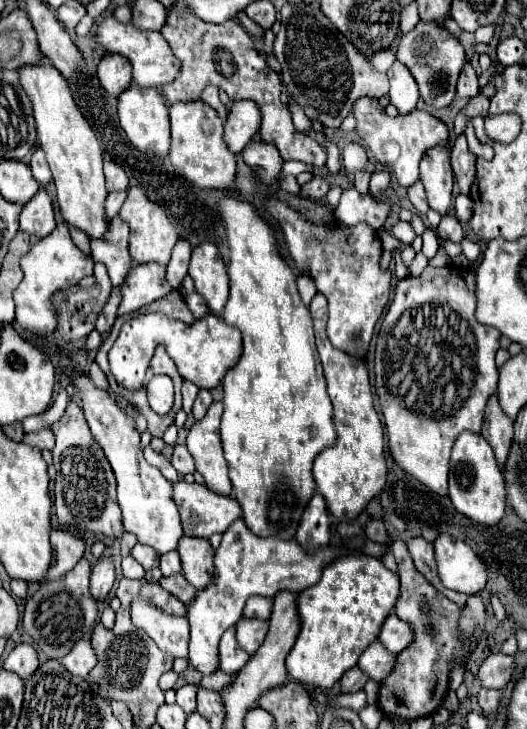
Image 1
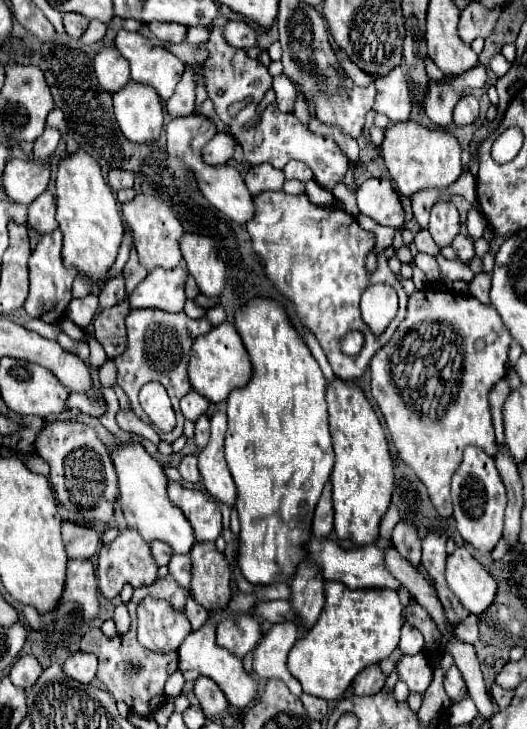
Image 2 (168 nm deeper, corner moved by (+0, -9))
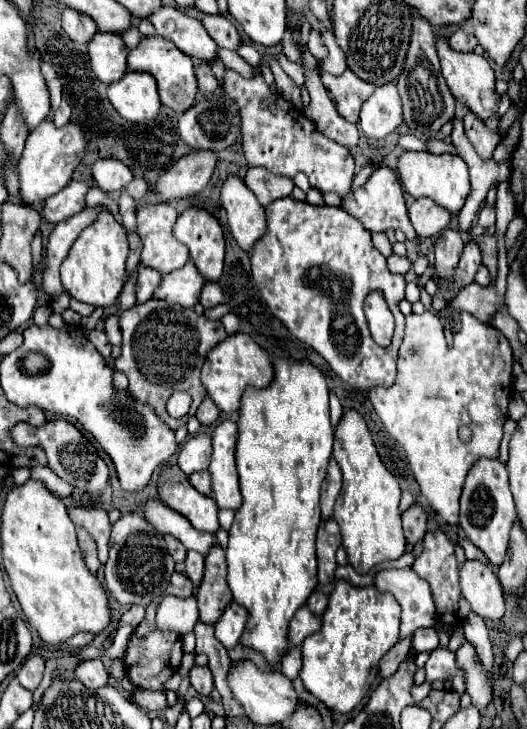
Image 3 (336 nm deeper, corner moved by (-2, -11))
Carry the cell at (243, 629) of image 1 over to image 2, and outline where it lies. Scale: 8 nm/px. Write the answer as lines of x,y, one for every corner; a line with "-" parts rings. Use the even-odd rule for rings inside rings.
281,622
269,630
269,634
259,642
259,646
253,650
253,670
261,678
275,676
287,684
287,688
301,696
301,684
289,674
287,670
287,654
289,648
297,642
297,626
293,622

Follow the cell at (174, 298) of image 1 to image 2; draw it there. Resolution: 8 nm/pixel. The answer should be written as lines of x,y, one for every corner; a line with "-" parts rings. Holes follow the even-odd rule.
141,308
141,310
131,310
129,316
127,316
127,336
129,336
129,346
127,346
127,350
125,350
121,356
115,358
115,362
117,362
117,384
119,384
119,386
123,388
123,392
127,394
129,404
131,404
131,410
133,410
143,422
149,424
154,429
156,429
156,427
152,425
147,414
143,412
143,408
139,406
137,394
139,394
139,390
141,390
143,384
147,384
147,382
159,382
159,384
163,384
163,388
167,390
167,394
169,394
169,398
171,398
173,410
175,410
175,414
177,414
177,426
173,428
173,432
156,431
159,434
160,439
165,440
165,442
175,442
175,440
183,434
183,422
185,422
185,416
183,416
181,410
179,410
179,400
181,400
187,392
193,390
193,386
191,386
191,382
189,382
189,372
187,372
187,364
189,364
189,356
191,356
191,346
193,346
193,340
195,340
199,334
205,334
205,332
209,332
211,328
213,328
213,326
211,326
211,322
209,322
207,318
193,320
193,318
189,318
185,312
173,314
173,312
165,312
165,310
149,310
149,308

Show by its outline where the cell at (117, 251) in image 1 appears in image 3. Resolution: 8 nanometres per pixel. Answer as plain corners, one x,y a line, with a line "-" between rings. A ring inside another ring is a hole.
139,266
139,274
137,274
137,302
147,302
153,296
155,286
161,282
161,272
153,270
153,268
145,268

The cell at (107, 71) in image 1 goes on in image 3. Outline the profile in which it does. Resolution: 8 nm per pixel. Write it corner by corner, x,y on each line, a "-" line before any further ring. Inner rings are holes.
97,32
89,42
91,68
105,84
113,84
127,74
127,54
129,48
123,44
119,34
113,32

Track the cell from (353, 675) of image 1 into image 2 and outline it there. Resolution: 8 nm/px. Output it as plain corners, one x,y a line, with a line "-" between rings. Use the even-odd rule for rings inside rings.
371,664
361,674
357,674
357,678
353,682
353,692
357,696
377,694
385,686
385,680
387,680
387,676
381,672
379,664

